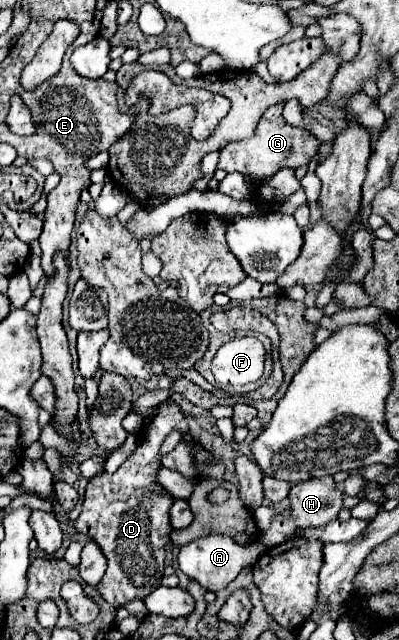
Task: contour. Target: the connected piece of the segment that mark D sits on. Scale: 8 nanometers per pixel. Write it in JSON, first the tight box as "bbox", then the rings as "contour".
{"bbox":[73,403,189,609],"contour":[[[177,403],[163,405],[161,411],[145,423],[139,435],[139,447],[115,473],[101,473],[89,479],[83,511],[73,523],[79,533],[85,533],[101,547],[109,561],[107,573],[97,589],[101,597],[115,609],[135,599],[143,601],[161,585],[163,579],[165,545],[169,543],[171,533],[169,509],[173,505],[173,497],[165,493],[161,485],[157,485],[157,469],[161,467],[157,453],[173,429],[179,429],[183,435],[189,433],[187,421]]]}

